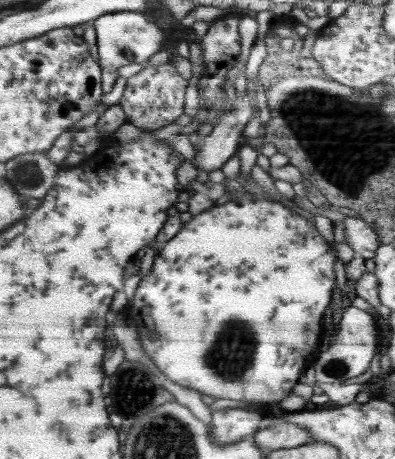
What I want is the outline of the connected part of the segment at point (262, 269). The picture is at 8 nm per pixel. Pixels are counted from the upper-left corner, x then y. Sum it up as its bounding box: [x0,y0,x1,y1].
[134,196,336,405]

